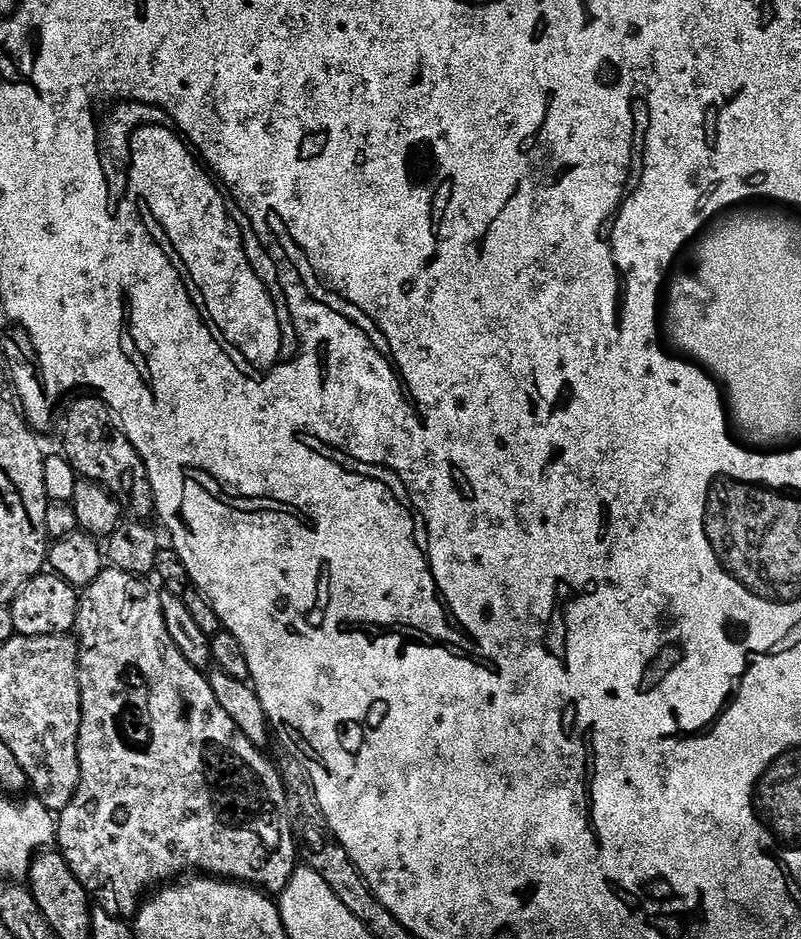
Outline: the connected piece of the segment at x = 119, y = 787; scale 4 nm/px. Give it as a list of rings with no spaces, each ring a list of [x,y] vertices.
[[[108,566],[98,574],[98,578],[94,578],[89,588],[83,589],[80,596],[80,613],[75,626],[75,631],[80,632],[80,636],[78,635],[80,650],[78,682],[82,706],[82,720],[78,730],[80,781],[78,790],[70,798],[69,804],[58,812],[55,843],[59,852],[66,858],[70,870],[74,870],[74,878],[78,878],[78,882],[82,882],[89,897],[112,916],[135,917],[146,894],[151,893],[157,886],[167,885],[185,874],[192,873],[203,874],[208,878],[230,880],[237,884],[247,884],[269,894],[279,894],[286,886],[286,882],[290,882],[294,870],[298,867],[298,852],[296,856],[294,838],[296,836],[287,816],[286,794],[277,765],[275,763],[272,765],[264,757],[265,753],[253,746],[250,738],[246,738],[246,734],[242,734],[238,726],[234,726],[230,714],[226,714],[226,710],[218,706],[218,698],[214,698],[214,690],[210,690],[207,675],[201,669],[190,666],[186,658],[182,658],[178,646],[174,646],[166,630],[166,622],[162,618],[160,592],[156,590],[152,592],[148,583],[147,579],[131,576]]]

